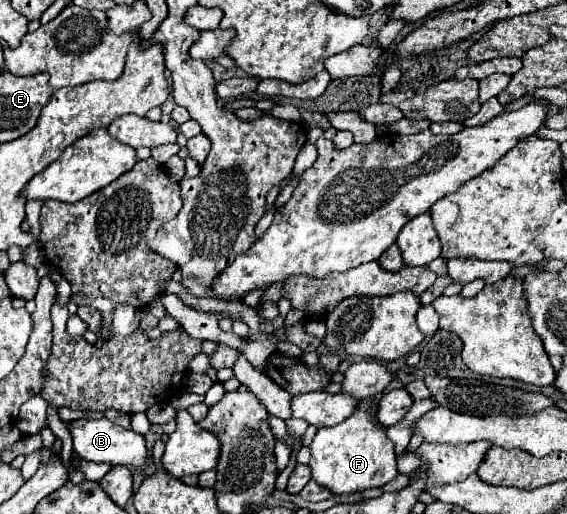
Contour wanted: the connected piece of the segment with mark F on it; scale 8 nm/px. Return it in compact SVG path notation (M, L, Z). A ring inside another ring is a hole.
M362 398L354 414L348 416L344 422L330 428L318 428L310 444L310 470L316 482L330 488L334 494L348 494L374 486L384 486L398 474L394 442L390 442L386 426L374 418L376 412L378 410L370 406L370 398Z

